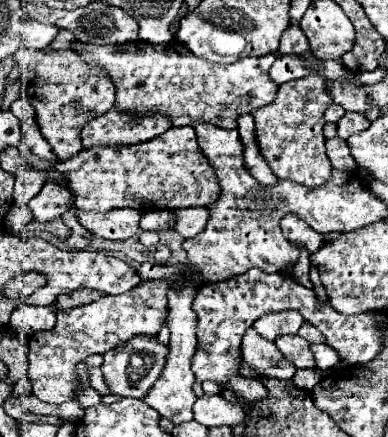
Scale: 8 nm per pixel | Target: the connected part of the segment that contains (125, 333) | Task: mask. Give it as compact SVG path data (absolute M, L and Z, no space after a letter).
M144 280L132 292L120 296L102 296L92 304L84 304L66 312L58 312L58 322L52 330L39 331L28 338L28 378L34 388L34 396L42 402L62 404L76 398L76 390L82 390L76 378L76 364L90 354L102 354L120 346L136 334L154 336L160 330L162 318L168 310L168 282Z

